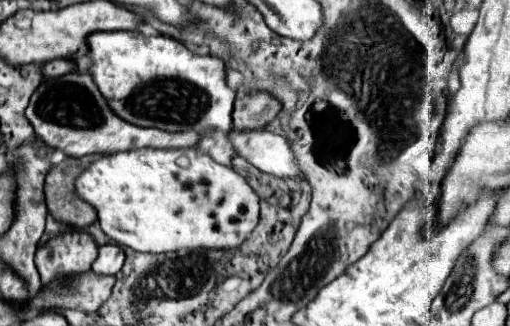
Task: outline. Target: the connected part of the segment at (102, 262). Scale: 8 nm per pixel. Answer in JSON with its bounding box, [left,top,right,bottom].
[92,243,124,275]

